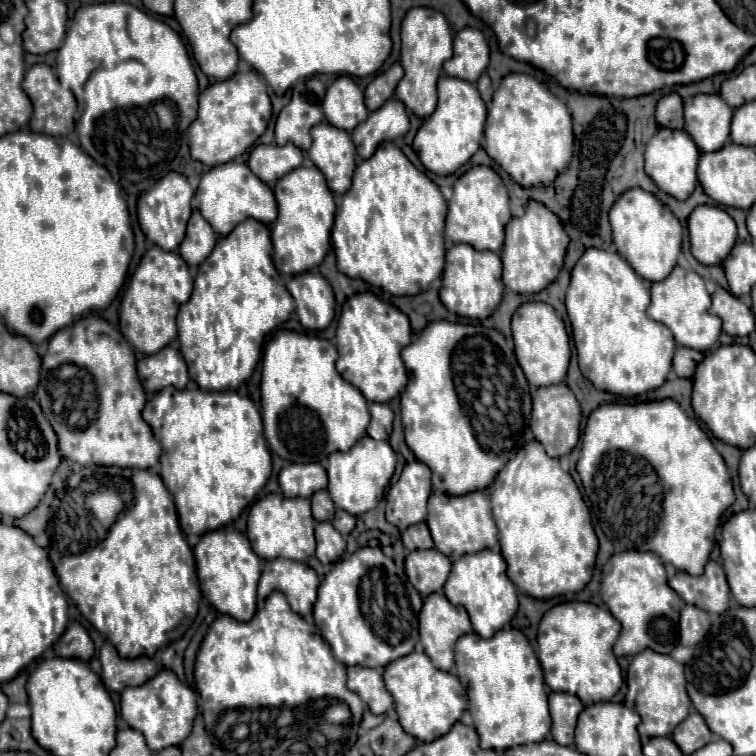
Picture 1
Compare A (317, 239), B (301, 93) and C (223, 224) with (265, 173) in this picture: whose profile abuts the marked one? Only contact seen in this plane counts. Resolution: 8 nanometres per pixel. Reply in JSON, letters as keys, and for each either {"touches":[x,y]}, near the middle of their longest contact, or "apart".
{"A":{"touches":[287,173]},"B":{"touches":[293,144]},"C":{"touches":[255,174]}}

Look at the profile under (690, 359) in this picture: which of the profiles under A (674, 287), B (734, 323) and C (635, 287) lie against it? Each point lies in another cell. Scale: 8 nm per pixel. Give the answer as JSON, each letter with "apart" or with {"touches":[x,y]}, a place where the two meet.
{"A":{"touches":[691,348]},"B":"apart","C":{"touches":[672,360]}}

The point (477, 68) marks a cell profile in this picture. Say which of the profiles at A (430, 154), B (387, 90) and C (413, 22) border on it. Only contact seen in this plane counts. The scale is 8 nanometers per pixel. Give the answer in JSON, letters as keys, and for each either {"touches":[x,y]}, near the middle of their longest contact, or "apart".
{"A":{"touches":[458,78]},"B":"apart","C":{"touches":[452,53]}}

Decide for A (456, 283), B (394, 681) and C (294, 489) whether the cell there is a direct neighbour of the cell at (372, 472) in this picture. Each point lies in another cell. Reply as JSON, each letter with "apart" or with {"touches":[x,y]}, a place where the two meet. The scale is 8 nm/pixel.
{"A":"apart","B":"apart","C":{"touches":[327,477]}}

